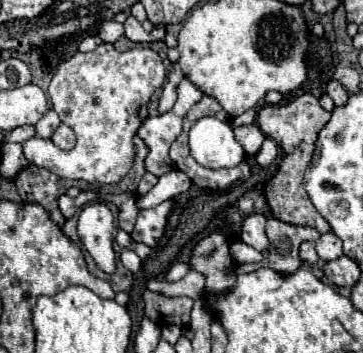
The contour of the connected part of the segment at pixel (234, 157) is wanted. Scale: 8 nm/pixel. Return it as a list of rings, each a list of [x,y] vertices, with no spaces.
[[[203,117],[189,131],[189,149],[195,161],[209,169],[235,167],[245,159],[243,147],[235,141],[229,123],[215,117]]]

